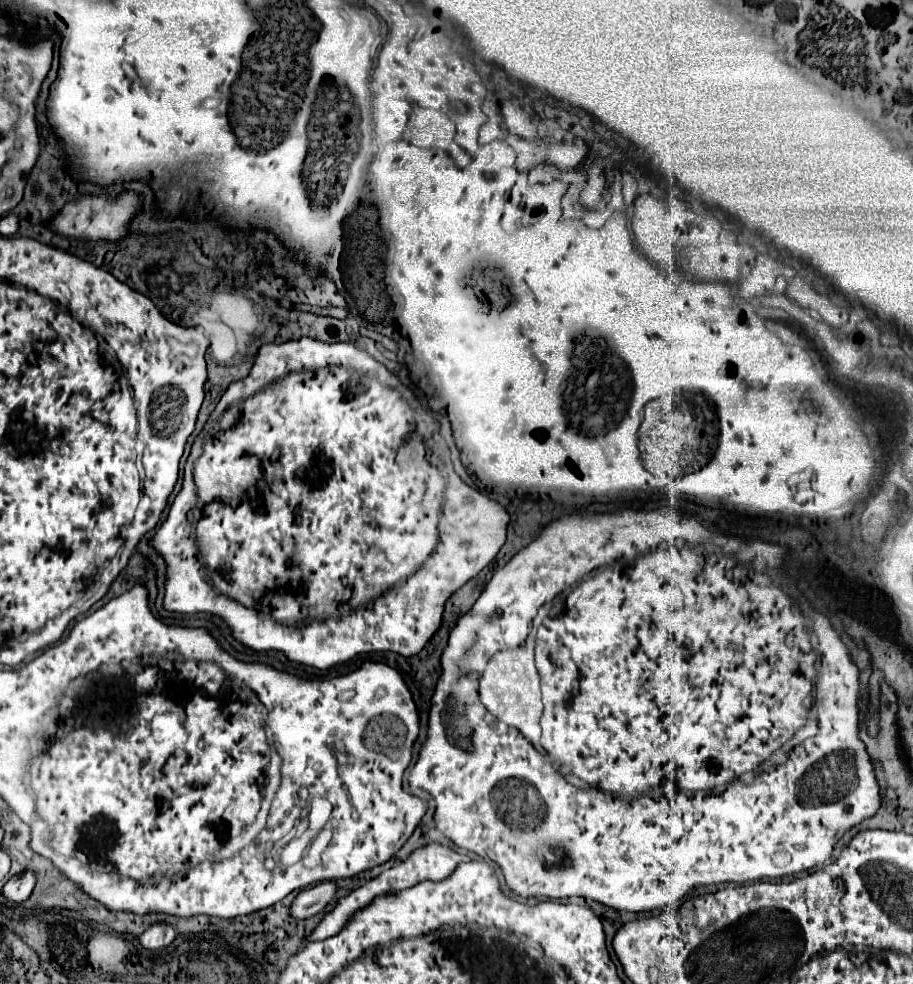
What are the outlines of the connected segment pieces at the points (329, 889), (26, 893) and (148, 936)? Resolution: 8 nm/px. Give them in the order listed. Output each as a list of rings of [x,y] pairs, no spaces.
[[[321,882],[313,888],[307,888],[307,890],[299,892],[297,898],[293,900],[291,916],[293,918],[309,918],[309,916],[319,914],[333,900],[335,892],[337,892],[335,882]]]
[[[21,872],[21,874],[15,874],[7,880],[7,884],[3,886],[3,894],[13,900],[13,902],[23,902],[31,896],[33,888],[35,888],[35,882],[37,882],[37,876],[35,872]]]
[[[155,922],[139,936],[139,942],[149,950],[157,950],[157,948],[169,946],[173,942],[173,938],[175,938],[175,930],[169,924]]]

